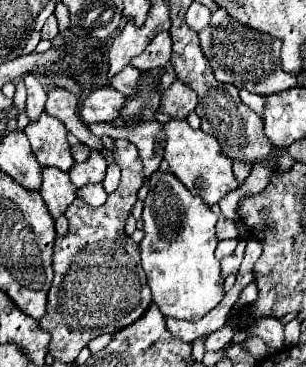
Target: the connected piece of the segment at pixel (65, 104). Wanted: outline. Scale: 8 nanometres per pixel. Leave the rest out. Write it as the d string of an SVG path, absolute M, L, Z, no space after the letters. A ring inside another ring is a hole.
M52 88L52 90L48 90L48 100L44 104L44 112L52 114L54 118L58 118L66 126L66 130L70 134L74 134L90 150L104 152L102 140L96 138L92 132L88 132L88 124L84 124L80 120L76 106L78 106L78 100L76 100L76 96L72 96L72 92L66 92L66 90L60 90L60 88Z

